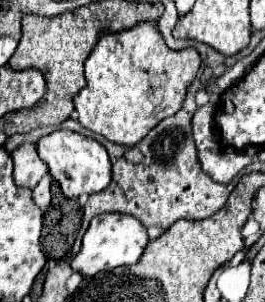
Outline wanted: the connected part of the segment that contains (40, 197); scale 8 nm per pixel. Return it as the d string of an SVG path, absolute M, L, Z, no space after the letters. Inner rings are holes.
M43 177L43 181L33 189L33 201L35 201L35 205L47 207L51 203L51 191L49 191L49 187L51 187L51 179Z

